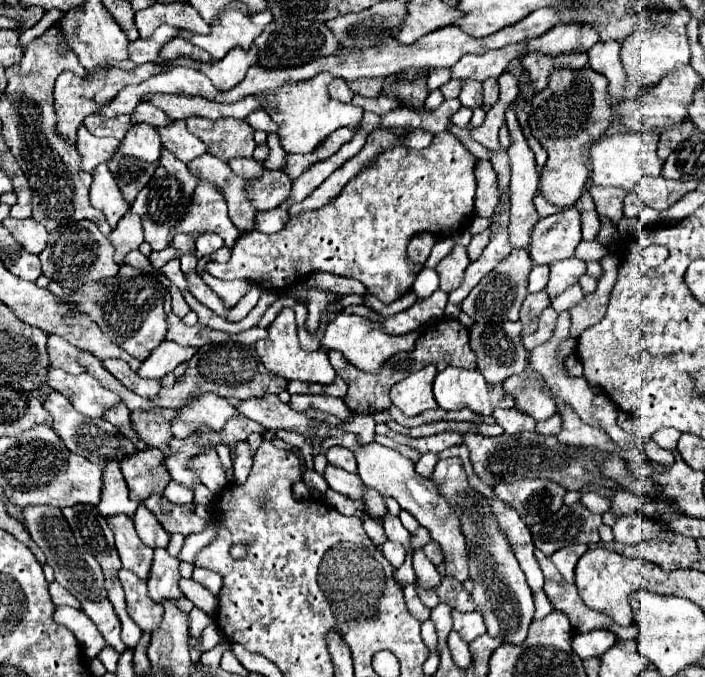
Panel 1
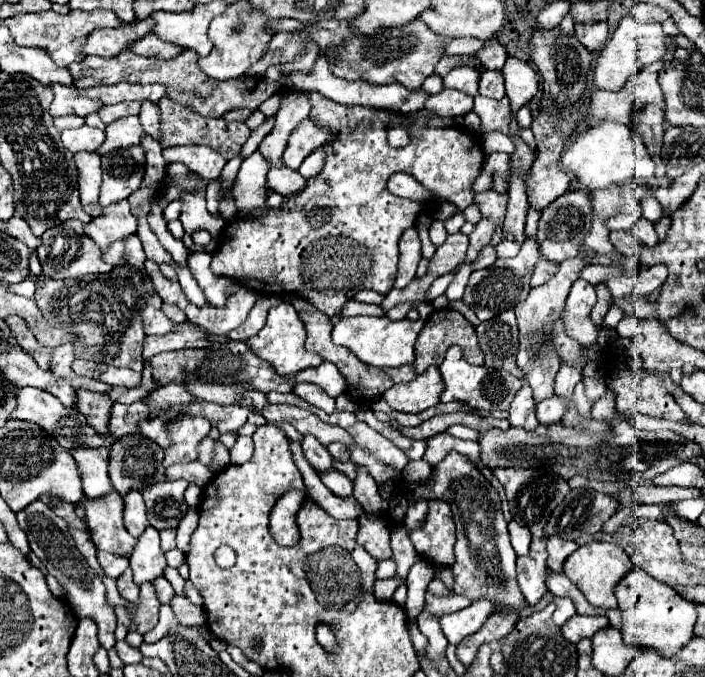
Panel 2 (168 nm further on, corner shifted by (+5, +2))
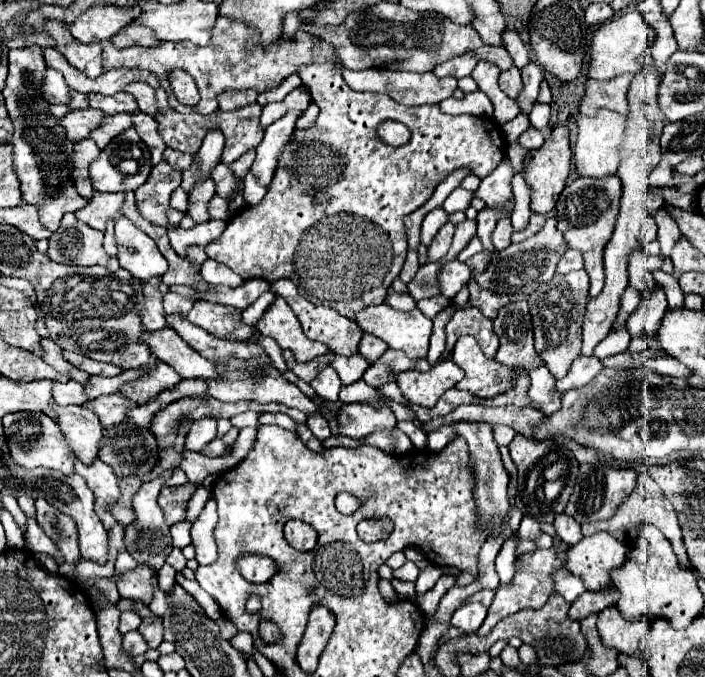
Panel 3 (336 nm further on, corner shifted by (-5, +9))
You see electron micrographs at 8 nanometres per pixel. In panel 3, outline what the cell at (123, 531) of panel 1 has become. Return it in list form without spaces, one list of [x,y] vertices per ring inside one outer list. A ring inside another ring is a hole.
[[[77,460],[77,466],[75,466],[75,472],[79,476],[85,478],[87,486],[91,488],[91,492],[95,494],[95,510],[103,522],[103,526],[107,530],[111,530],[117,520],[115,516],[109,512],[111,506],[119,500],[121,496],[121,488],[119,488],[119,478],[115,476],[115,472],[111,470],[111,466],[103,464],[101,460],[95,460],[95,466],[83,466],[79,460]]]

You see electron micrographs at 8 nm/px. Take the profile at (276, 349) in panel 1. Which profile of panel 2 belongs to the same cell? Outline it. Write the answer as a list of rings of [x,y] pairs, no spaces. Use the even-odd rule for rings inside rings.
[[[283,301],[283,303],[279,303],[277,307],[273,307],[269,311],[265,327],[257,335],[253,335],[247,345],[261,359],[267,359],[269,363],[273,363],[273,367],[277,369],[277,373],[281,373],[281,375],[293,375],[293,373],[303,371],[307,367],[317,367],[323,361],[317,353],[307,351],[303,343],[305,343],[305,325],[299,319],[295,307],[291,303],[287,303],[287,301]]]

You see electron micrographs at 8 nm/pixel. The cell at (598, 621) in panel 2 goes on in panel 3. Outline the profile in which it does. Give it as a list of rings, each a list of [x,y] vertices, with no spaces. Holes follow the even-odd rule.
[[[611,588],[599,592],[599,594],[593,594],[593,592],[585,592],[581,594],[569,608],[569,618],[575,620],[575,622],[581,622],[583,618],[591,616],[591,614],[599,614],[603,612],[605,608],[609,606],[615,606],[619,600],[619,592]]]

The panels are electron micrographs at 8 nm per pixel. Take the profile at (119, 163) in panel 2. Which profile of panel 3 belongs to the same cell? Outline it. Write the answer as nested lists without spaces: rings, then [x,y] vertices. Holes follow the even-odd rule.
[[[131,128],[119,138],[113,138],[107,148],[101,150],[99,158],[91,164],[91,182],[93,188],[99,192],[125,192],[125,190],[137,190],[151,172],[151,154],[145,146],[145,142],[139,138],[137,130]]]

